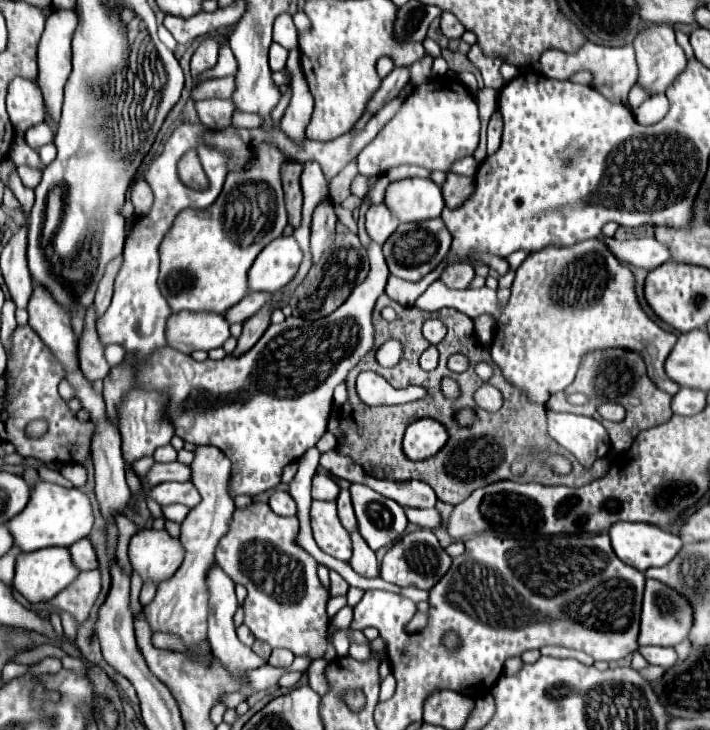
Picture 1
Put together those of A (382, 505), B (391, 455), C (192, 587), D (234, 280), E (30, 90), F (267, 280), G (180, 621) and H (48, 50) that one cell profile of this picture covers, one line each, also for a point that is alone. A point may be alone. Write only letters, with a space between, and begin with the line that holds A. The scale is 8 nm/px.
A
B
C G
D
E
F
H

